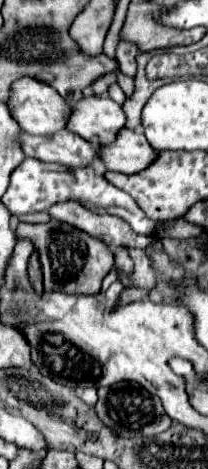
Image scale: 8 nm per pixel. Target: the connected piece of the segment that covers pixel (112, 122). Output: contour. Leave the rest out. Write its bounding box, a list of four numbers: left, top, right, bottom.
[69,94,127,146]

